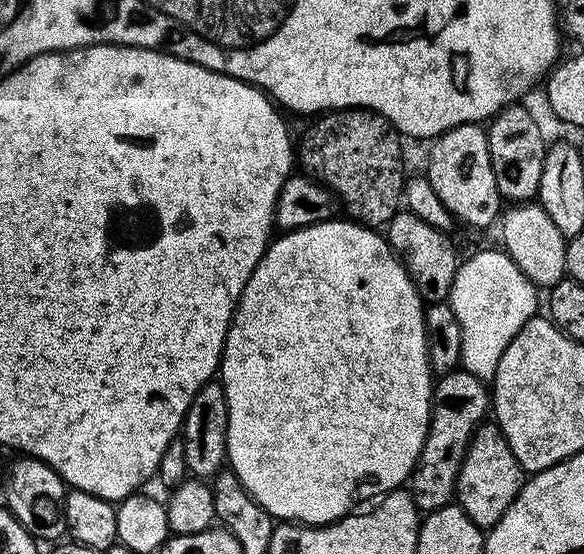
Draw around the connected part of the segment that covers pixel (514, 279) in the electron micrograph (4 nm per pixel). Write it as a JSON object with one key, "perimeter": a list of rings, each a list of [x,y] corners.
{"perimeter":[[[502,249],[483,250],[460,261],[449,301],[453,312],[457,312],[463,333],[462,369],[484,380],[494,379],[497,364],[501,364],[501,356],[513,336],[521,332],[529,319],[536,317],[535,294],[537,287]]]}

